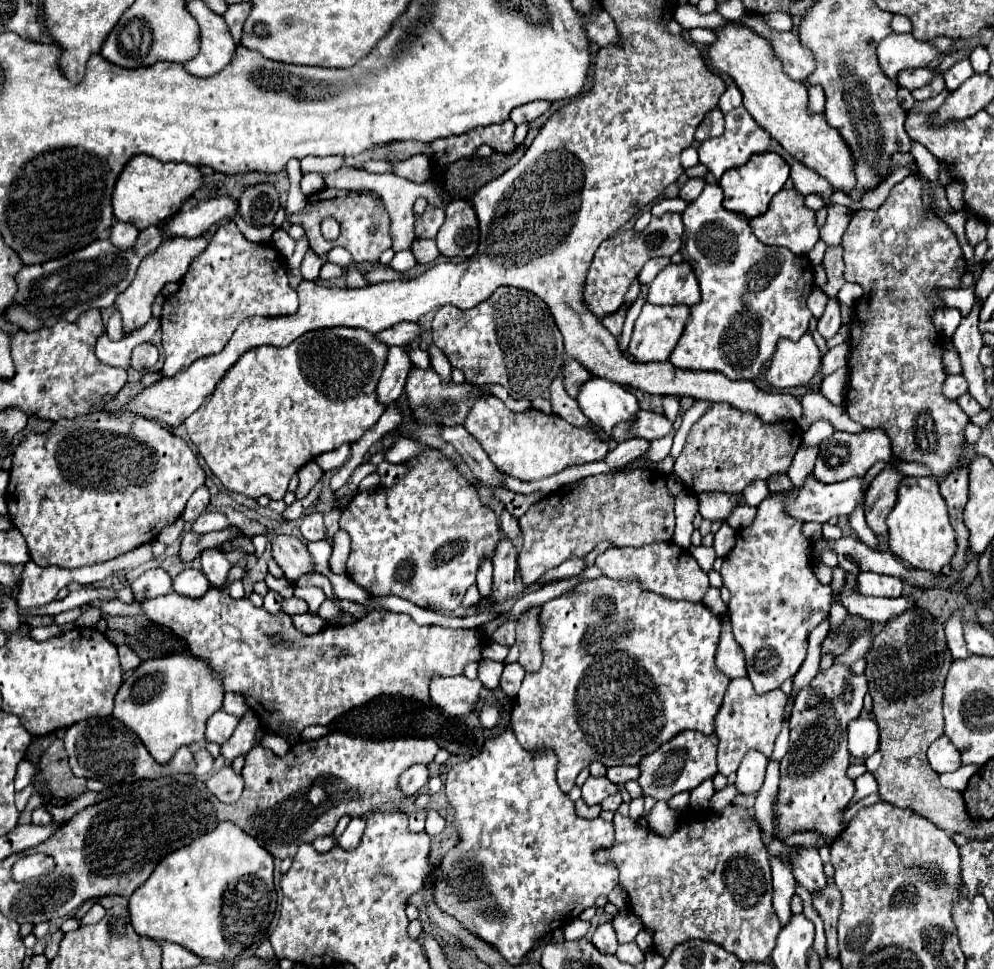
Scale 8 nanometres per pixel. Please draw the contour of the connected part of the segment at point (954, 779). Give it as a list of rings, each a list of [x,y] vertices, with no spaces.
[[[960,766],[958,770],[950,772],[950,774],[940,774],[940,782],[942,786],[946,788],[952,788],[952,790],[958,790],[962,792],[966,788],[966,782],[970,780],[970,776],[976,772],[978,768],[976,766]]]

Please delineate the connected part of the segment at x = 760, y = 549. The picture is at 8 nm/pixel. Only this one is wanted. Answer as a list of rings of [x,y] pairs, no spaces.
[[[770,494],[758,504],[754,522],[738,530],[736,546],[724,558],[720,574],[724,586],[730,590],[732,630],[734,640],[742,646],[748,678],[758,694],[780,688],[782,682],[796,676],[798,668],[806,660],[808,634],[814,626],[828,618],[830,606],[838,600],[844,608],[852,608],[852,614],[870,622],[884,624],[908,608],[914,606],[910,598],[866,598],[856,592],[857,575],[846,572],[846,580],[840,594],[834,594],[832,586],[824,586],[814,576],[812,542],[802,534],[804,522],[796,522],[786,510],[784,494]]]

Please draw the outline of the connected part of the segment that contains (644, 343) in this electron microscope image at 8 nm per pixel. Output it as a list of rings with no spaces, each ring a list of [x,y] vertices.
[[[644,304],[632,332],[628,354],[636,362],[666,362],[682,336],[690,308]]]

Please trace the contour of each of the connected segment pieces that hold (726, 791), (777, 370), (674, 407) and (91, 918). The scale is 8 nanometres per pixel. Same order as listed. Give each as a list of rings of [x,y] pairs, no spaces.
[[[726,786],[726,788],[718,790],[718,792],[714,792],[714,796],[712,796],[712,800],[710,800],[710,808],[712,808],[714,812],[722,812],[722,808],[724,808],[726,804],[730,804],[736,794],[738,794],[736,786]]]
[[[806,332],[798,342],[782,338],[772,358],[772,366],[760,376],[770,388],[800,388],[806,386],[822,364],[822,352],[814,338]]]
[[[664,396],[664,412],[670,418],[670,422],[674,422],[678,418],[678,396]]]
[[[98,902],[96,904],[92,904],[92,908],[80,918],[80,926],[86,926],[86,924],[96,924],[96,922],[100,922],[102,918],[104,918],[104,914],[106,914],[106,910],[104,910],[104,906],[100,906]]]

